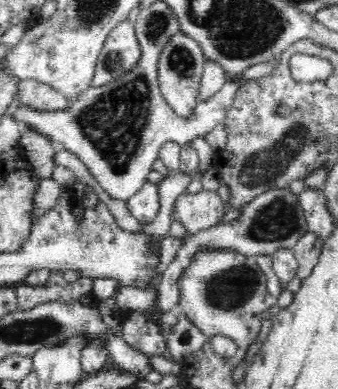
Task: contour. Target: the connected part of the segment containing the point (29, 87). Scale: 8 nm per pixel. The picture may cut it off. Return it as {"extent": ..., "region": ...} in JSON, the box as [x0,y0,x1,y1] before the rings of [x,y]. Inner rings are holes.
{"extent":[16,78,70,110],"region":[[[36,78],[22,79],[16,94],[23,104],[39,110],[66,110],[70,106],[70,100],[60,94],[58,89]]]}

